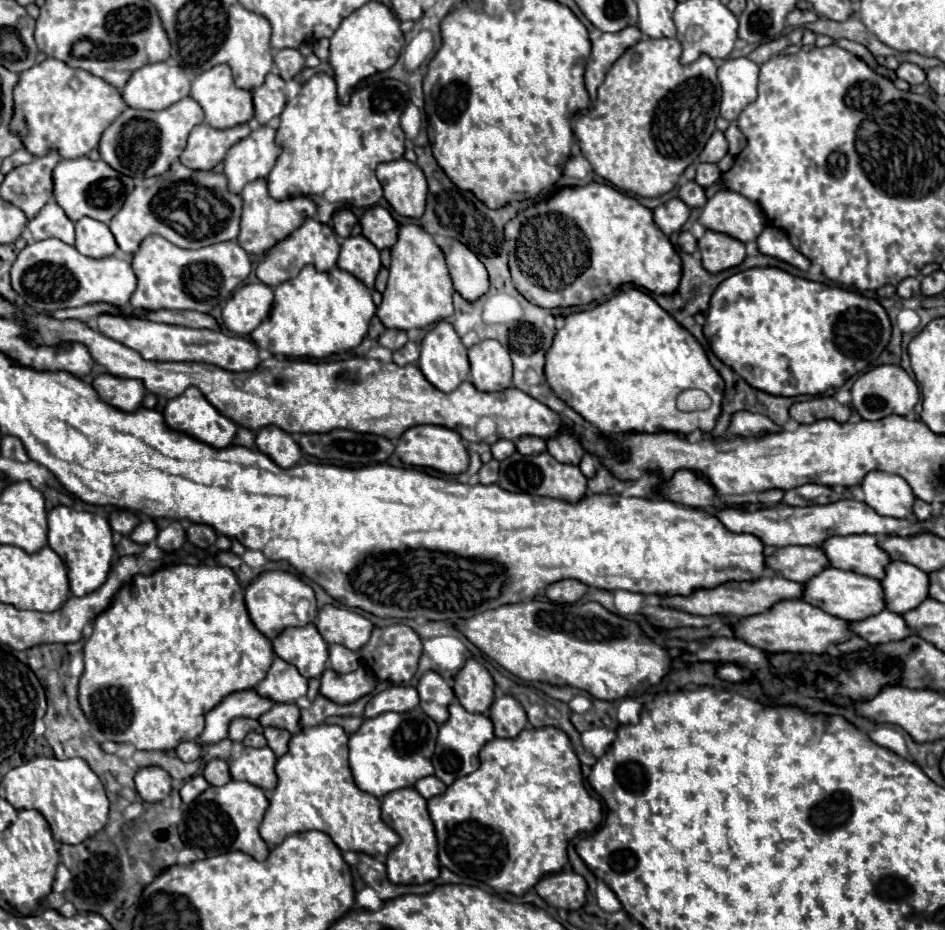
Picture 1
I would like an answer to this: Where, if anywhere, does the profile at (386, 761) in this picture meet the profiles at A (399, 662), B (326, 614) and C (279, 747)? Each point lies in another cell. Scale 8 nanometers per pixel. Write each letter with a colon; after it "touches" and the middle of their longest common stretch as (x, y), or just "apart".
A: apart
B: apart
C: apart

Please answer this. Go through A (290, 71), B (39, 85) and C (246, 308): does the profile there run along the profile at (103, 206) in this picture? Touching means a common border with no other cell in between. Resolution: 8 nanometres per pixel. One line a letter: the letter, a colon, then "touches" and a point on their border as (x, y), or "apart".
A: apart
B: touches (75, 158)
C: apart

